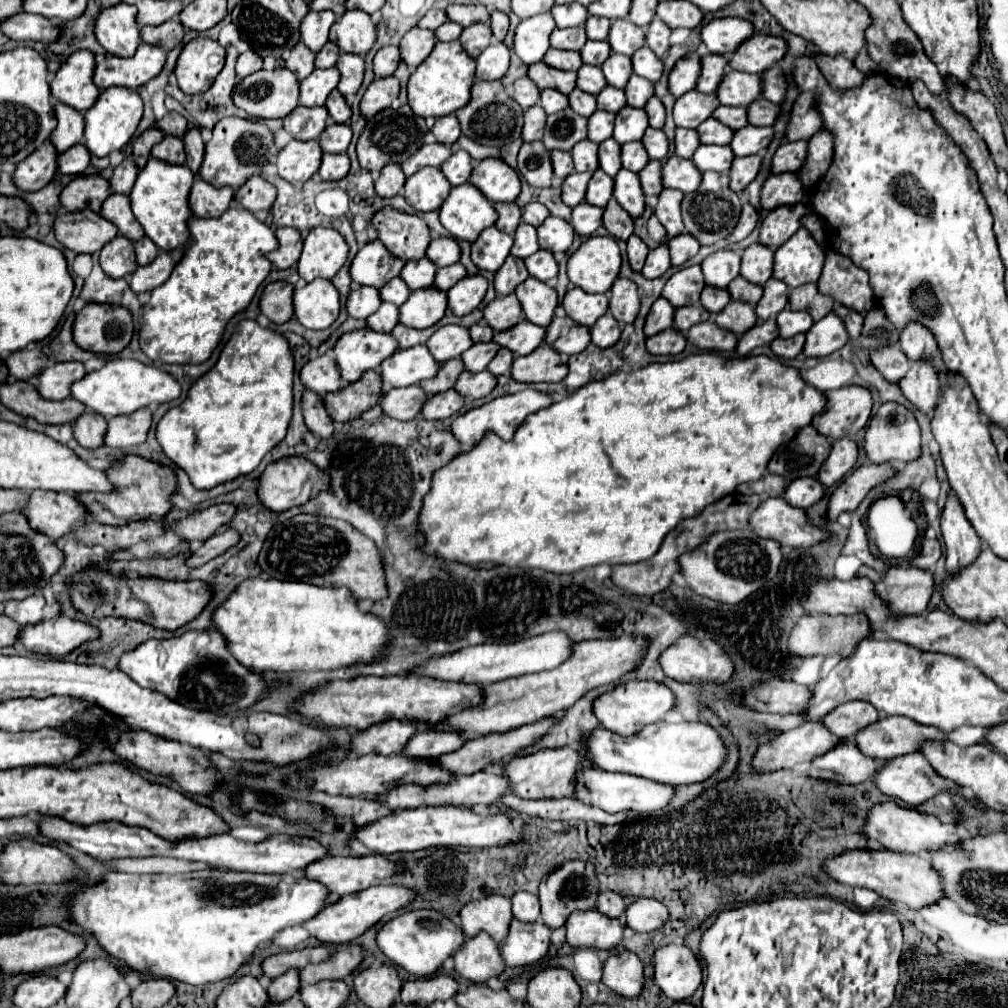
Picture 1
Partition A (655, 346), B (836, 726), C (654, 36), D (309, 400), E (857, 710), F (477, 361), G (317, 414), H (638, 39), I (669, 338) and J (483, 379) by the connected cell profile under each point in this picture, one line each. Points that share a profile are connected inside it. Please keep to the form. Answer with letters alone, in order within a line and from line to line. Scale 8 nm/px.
A I
B E
C
D G
F
H
J

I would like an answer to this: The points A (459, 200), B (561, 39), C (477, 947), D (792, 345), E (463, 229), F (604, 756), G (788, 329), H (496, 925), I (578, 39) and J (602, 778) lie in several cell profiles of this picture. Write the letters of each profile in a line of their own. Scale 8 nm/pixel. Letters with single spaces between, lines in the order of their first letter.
A E
B I
C
D
F
G
H
J

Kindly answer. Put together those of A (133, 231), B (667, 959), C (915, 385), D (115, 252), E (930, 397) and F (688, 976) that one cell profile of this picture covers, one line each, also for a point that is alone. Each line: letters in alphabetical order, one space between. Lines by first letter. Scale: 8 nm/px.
A
B F
C E
D

